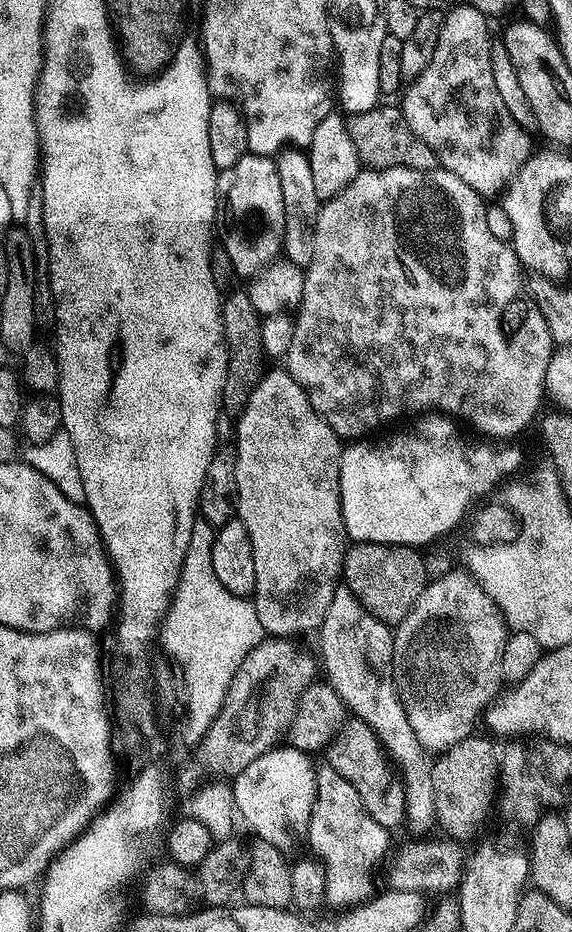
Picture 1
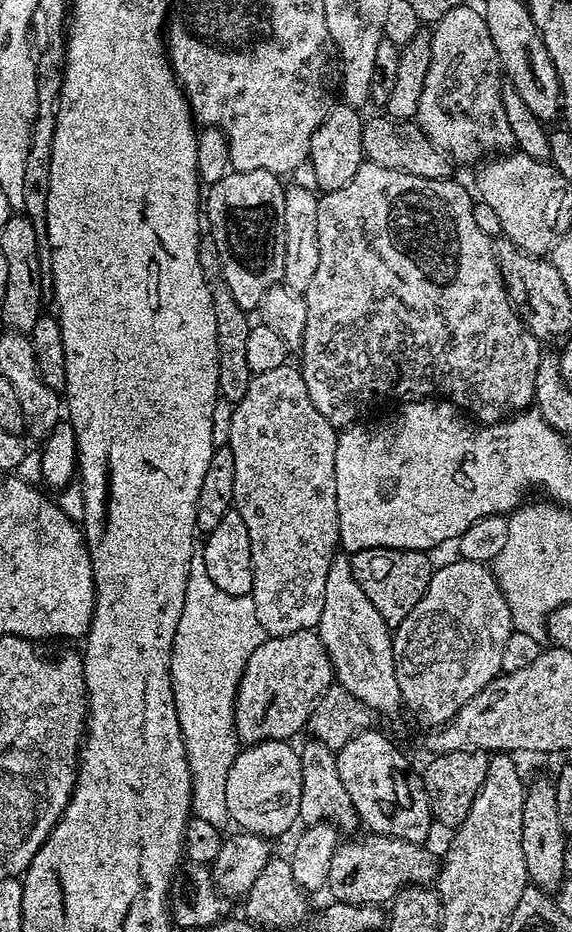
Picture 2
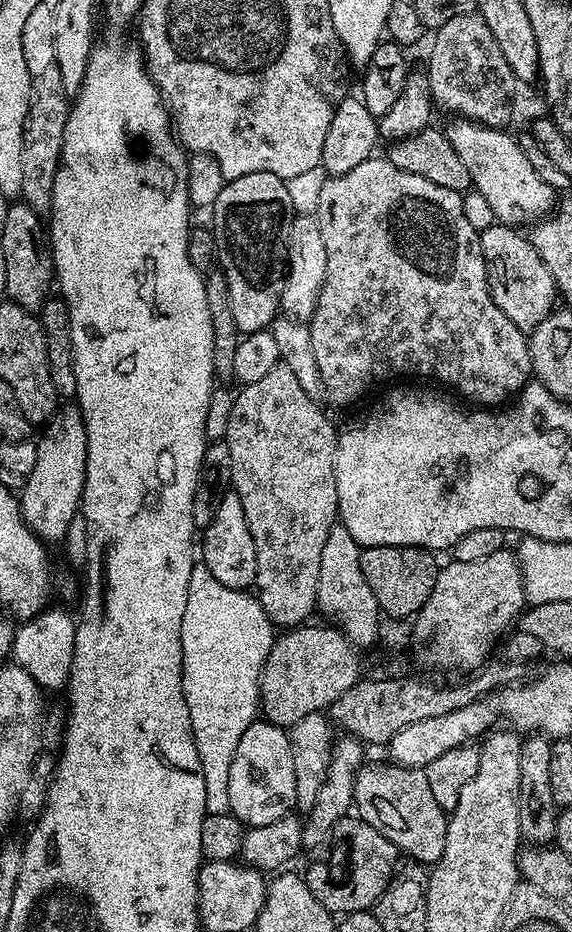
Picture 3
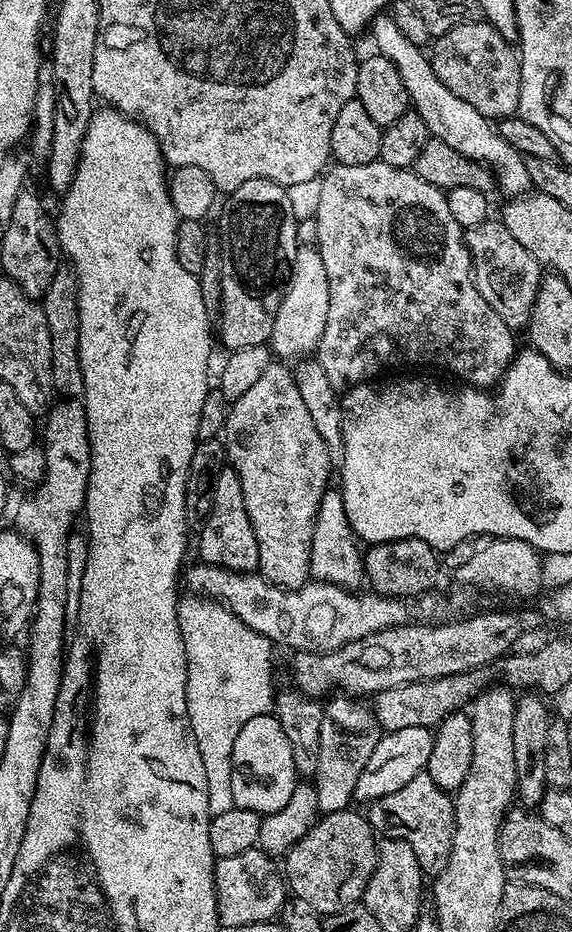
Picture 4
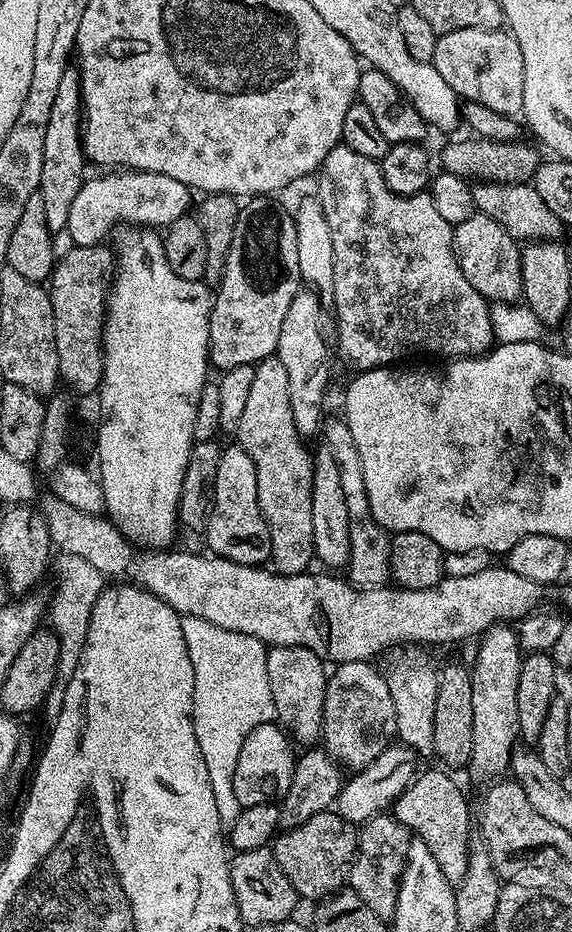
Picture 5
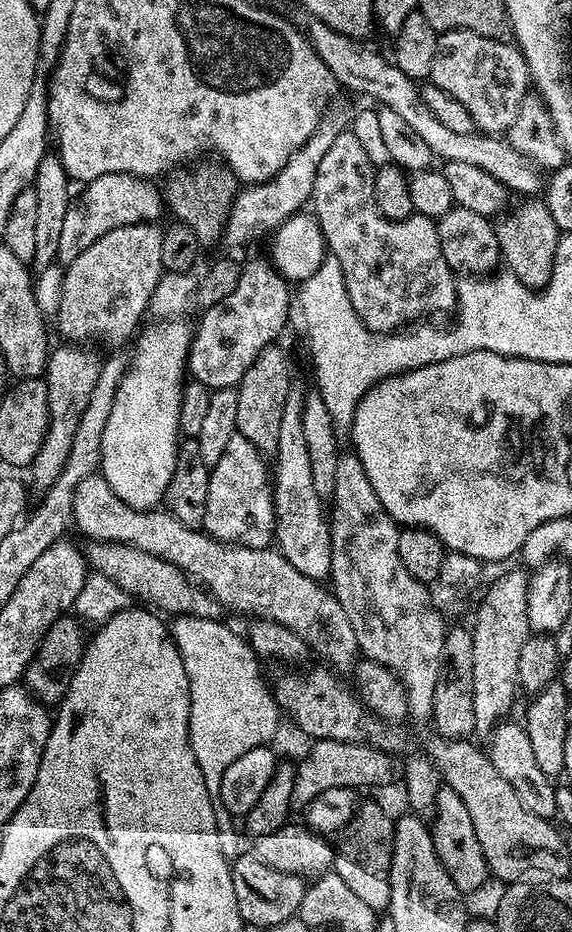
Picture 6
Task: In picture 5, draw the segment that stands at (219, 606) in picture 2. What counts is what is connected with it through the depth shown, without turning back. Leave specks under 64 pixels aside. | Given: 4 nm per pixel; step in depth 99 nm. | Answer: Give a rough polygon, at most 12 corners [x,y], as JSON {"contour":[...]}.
{"contour":[[180,616],[194,666],[192,721],[225,829],[234,766],[276,720],[268,648]]}

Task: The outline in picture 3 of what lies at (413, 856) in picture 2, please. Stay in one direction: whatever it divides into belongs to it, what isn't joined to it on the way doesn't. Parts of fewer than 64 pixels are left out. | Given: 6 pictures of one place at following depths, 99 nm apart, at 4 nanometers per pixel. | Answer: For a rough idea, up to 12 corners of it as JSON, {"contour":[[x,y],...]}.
{"contour":[[352,814],[303,878],[333,914],[375,909],[396,844]]}

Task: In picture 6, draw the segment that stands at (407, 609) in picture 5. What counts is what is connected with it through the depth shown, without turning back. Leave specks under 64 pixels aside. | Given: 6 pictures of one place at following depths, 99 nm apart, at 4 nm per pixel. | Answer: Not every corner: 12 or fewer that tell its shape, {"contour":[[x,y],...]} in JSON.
{"contour":[[93,540],[93,573],[173,617],[214,620],[219,601],[178,566]]}

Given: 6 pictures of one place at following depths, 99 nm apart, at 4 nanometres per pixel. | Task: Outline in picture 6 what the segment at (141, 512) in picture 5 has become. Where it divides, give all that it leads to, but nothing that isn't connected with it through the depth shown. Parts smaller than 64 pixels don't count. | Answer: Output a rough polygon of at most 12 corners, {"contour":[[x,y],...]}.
{"contour":[[145,327],[102,434],[100,472],[135,508],[176,465],[191,327]]}

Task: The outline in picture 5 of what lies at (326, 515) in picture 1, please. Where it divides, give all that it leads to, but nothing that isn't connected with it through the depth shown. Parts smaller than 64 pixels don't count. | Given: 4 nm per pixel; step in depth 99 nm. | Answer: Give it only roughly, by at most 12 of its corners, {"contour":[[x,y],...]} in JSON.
{"contour":[[277,356],[254,367],[234,433],[258,474],[270,564],[314,560],[313,453]]}

